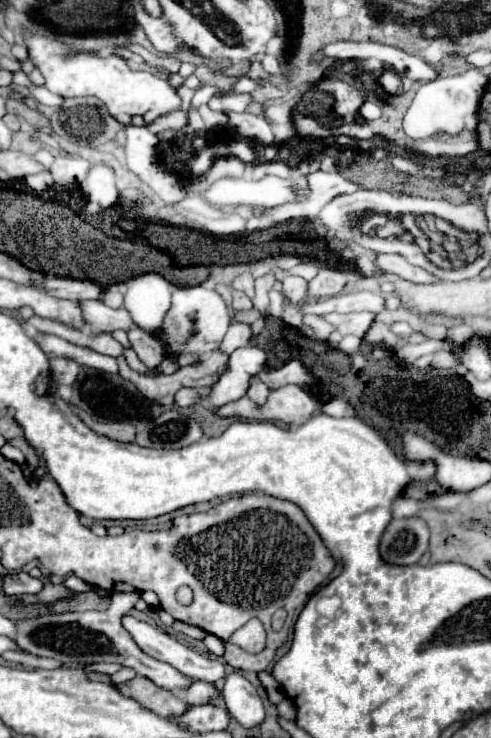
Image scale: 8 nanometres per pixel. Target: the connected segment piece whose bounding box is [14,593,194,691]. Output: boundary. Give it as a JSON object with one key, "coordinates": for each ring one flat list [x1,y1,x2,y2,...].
{"coordinates":[[114,593,112,605,106,611,70,611,70,613,52,613,52,615,40,615,40,617,26,617,16,623,16,639,14,643,32,655,40,657,52,657,62,661,68,667,74,667,76,663,120,663,124,667,136,669,138,675,144,675,152,679,156,685,178,691,186,689,194,679,182,675,178,669,174,669,168,663,156,661,154,657,146,655,136,641,132,641,130,633,122,625,122,617,126,611,130,611,140,593]]}

